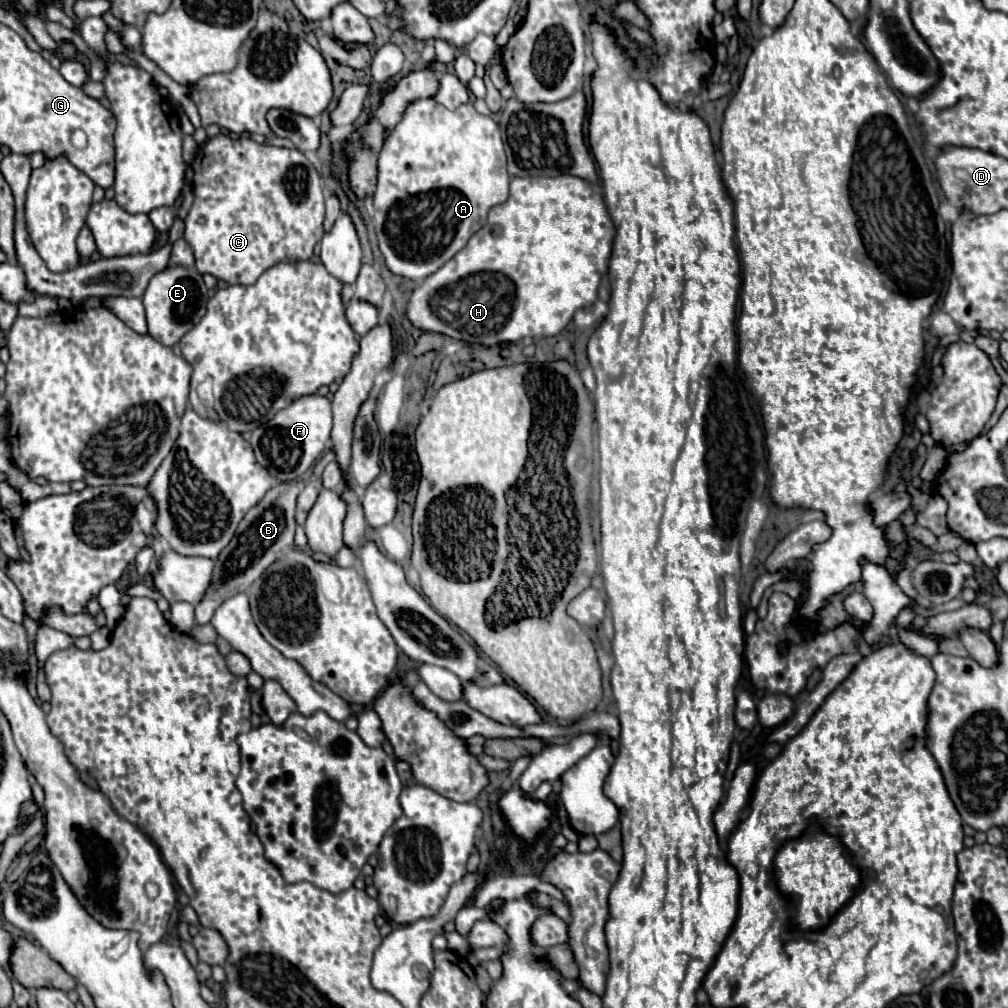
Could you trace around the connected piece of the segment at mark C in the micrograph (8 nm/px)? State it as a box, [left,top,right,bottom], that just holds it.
[185,134,325,284]

